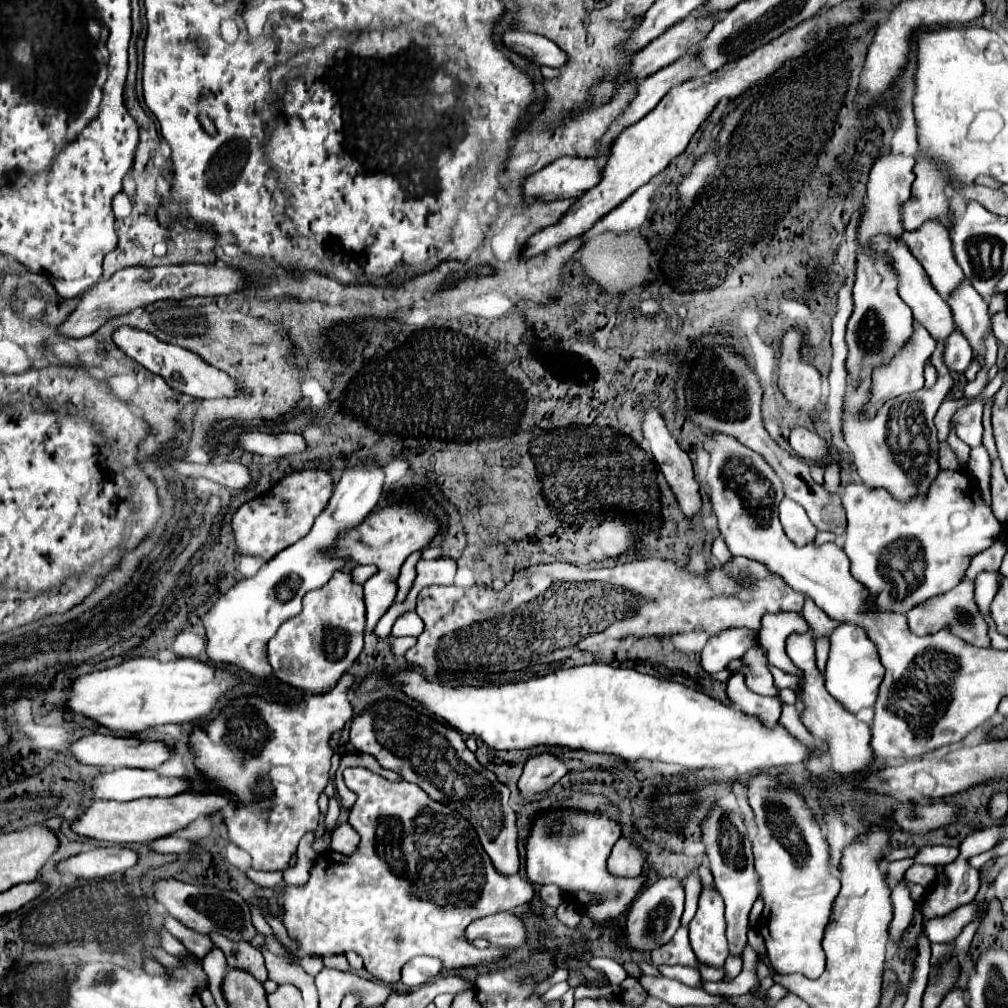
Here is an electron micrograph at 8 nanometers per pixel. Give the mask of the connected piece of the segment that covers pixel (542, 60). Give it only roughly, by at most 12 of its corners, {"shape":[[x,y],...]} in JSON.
{"shape":[[513,30],[503,36],[513,48],[543,66],[561,68],[567,54],[539,34]]}

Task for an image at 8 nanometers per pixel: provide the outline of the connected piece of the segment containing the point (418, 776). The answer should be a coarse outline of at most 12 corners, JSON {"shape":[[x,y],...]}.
{"shape":[[383,700],[349,742],[465,816],[519,872],[509,788],[455,728]]}

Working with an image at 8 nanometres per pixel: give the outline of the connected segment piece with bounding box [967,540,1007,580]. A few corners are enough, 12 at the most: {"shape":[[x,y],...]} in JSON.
{"shape":[[999,540],[979,552],[967,568],[975,580],[981,570],[997,570],[1005,552]]}

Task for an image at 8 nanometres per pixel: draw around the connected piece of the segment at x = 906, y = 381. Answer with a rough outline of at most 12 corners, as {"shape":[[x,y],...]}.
{"shape":[[917,324],[887,366],[873,372],[865,416],[891,398],[923,388],[937,342]]}

